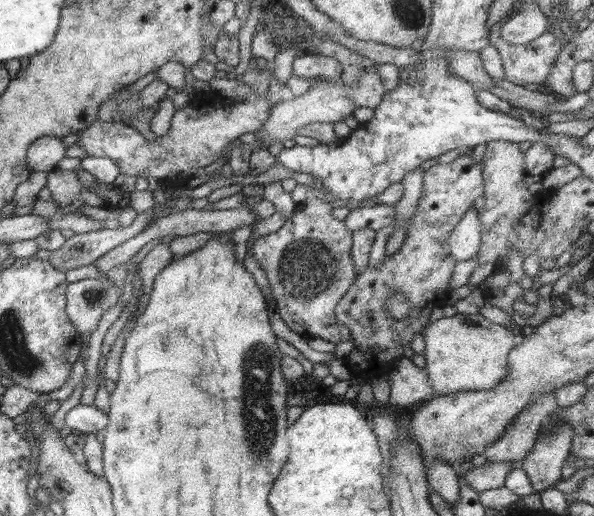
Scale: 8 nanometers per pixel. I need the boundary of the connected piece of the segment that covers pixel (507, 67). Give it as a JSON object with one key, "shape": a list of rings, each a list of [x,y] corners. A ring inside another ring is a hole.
{"shape":[[[493,24],[490,28],[490,44],[495,46],[501,55],[502,66],[505,72],[506,80],[509,80],[511,83],[525,86],[526,84],[540,84],[544,85],[547,76],[551,73],[555,60],[558,58],[559,50],[545,50],[540,46],[537,50],[535,48],[527,48],[527,46],[515,46],[506,40],[501,38],[501,35],[497,34],[500,24]]]}

